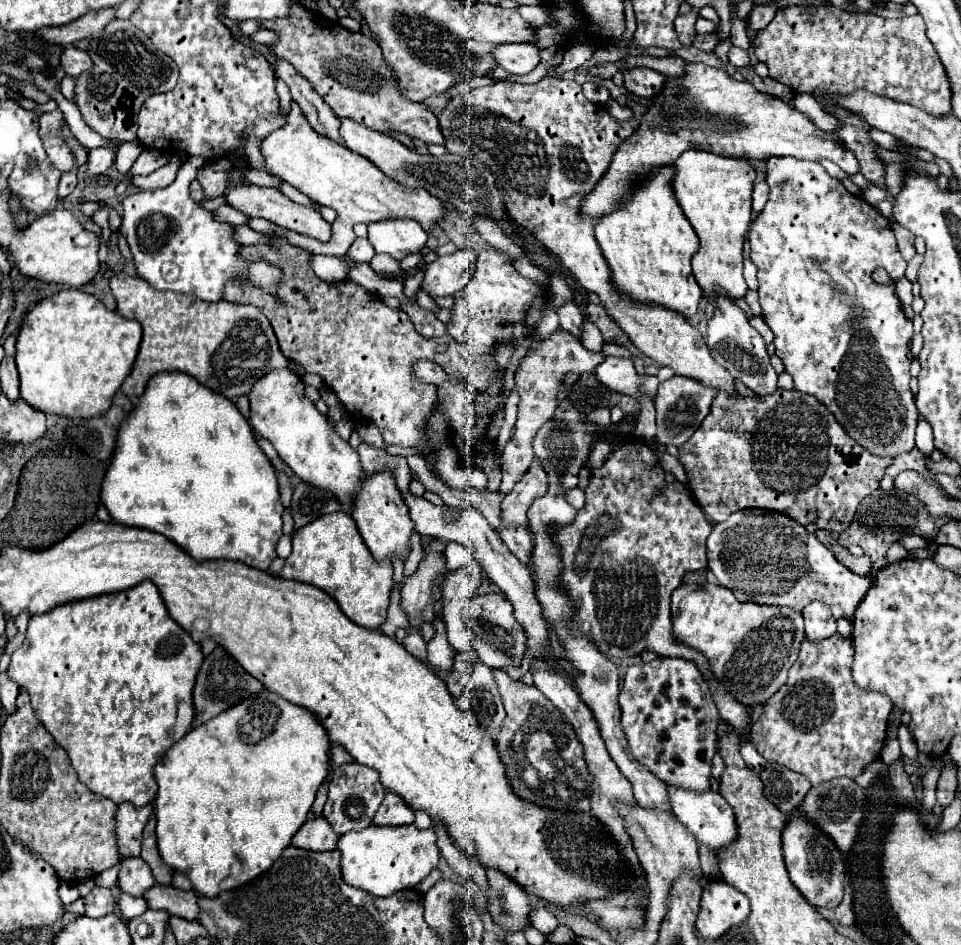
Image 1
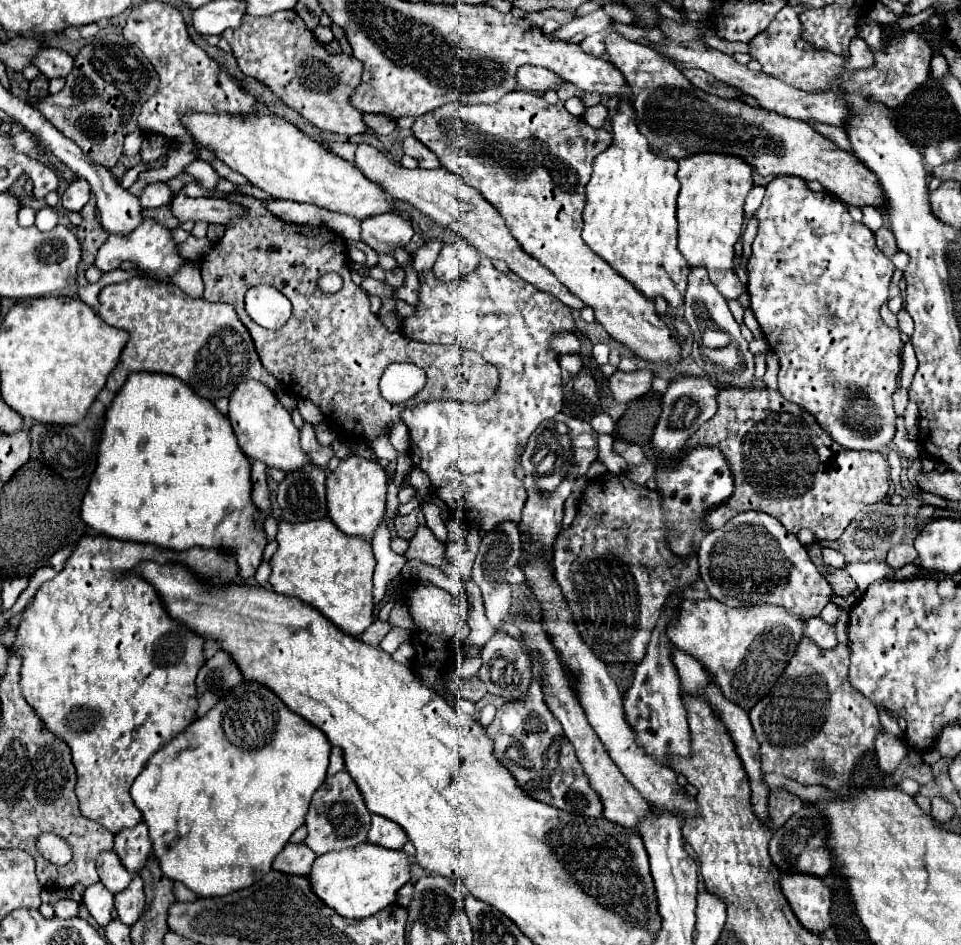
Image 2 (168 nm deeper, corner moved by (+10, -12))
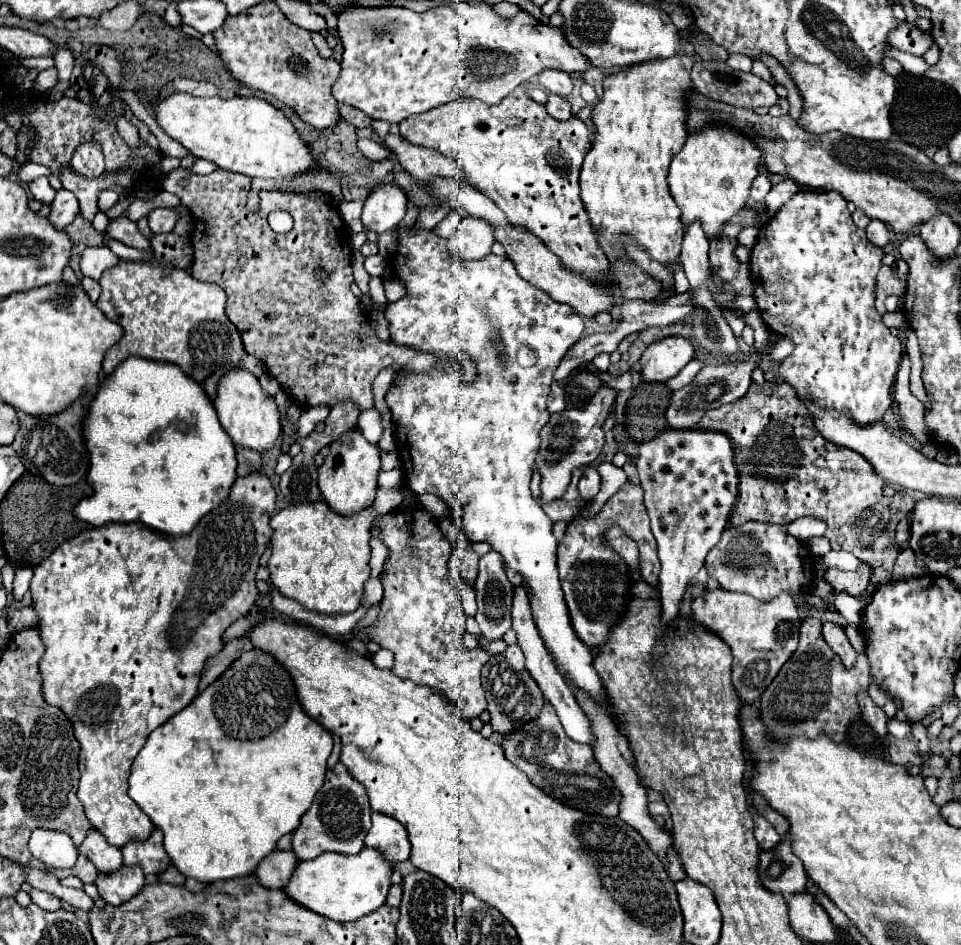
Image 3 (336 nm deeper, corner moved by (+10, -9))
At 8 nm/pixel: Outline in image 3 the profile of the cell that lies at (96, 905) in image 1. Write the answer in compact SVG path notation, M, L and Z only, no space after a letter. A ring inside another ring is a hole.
M29 890L29 896L31 896L31 902L33 904L37 904L37 906L41 906L43 910L49 910L49 912L55 912L55 910L59 910L59 906L61 906L61 900L59 898L55 898L53 894L49 894L49 892L43 892L43 890Z

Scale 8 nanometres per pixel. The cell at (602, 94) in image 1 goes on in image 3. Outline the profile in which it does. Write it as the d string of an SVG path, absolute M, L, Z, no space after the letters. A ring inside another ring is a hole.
M549 94L549 96L547 96L545 108L547 108L547 112L549 112L555 120L567 120L567 118L571 116L571 104L569 104L565 98L555 96L555 94Z

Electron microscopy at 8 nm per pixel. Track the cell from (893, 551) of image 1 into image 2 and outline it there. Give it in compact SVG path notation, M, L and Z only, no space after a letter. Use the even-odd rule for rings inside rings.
M895 545L889 553L887 553L887 565L897 571L909 563L913 563L917 559L917 551L913 545Z

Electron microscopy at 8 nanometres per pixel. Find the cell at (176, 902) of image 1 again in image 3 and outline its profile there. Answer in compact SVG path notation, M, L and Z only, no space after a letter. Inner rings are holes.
M123 866L119 872L113 874L99 872L95 878L95 886L99 890L99 896L107 904L121 906L145 886L145 876L139 866Z

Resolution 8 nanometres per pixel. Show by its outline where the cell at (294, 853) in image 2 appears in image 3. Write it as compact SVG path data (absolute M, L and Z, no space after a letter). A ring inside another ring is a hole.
M273 850L259 862L259 868L255 868L255 876L265 888L283 888L289 882L295 866L297 858L291 850L289 852Z

